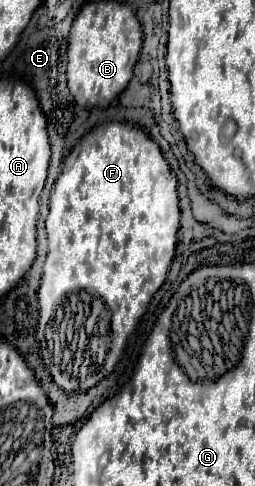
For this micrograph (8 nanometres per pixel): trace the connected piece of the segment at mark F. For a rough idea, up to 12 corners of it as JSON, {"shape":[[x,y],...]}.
{"shape":[[94,126],[50,194],[36,338],[54,382],[108,376],[162,286],[178,178]]}

